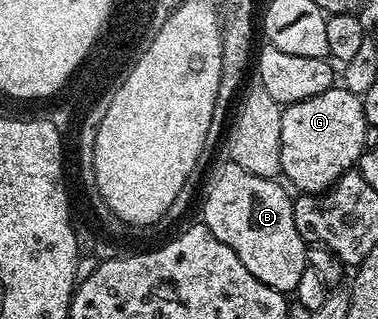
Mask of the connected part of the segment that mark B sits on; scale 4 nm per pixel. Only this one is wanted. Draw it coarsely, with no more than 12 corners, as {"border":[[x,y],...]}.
{"border":[[223,163],[201,224],[268,287],[307,266],[277,180]]}

